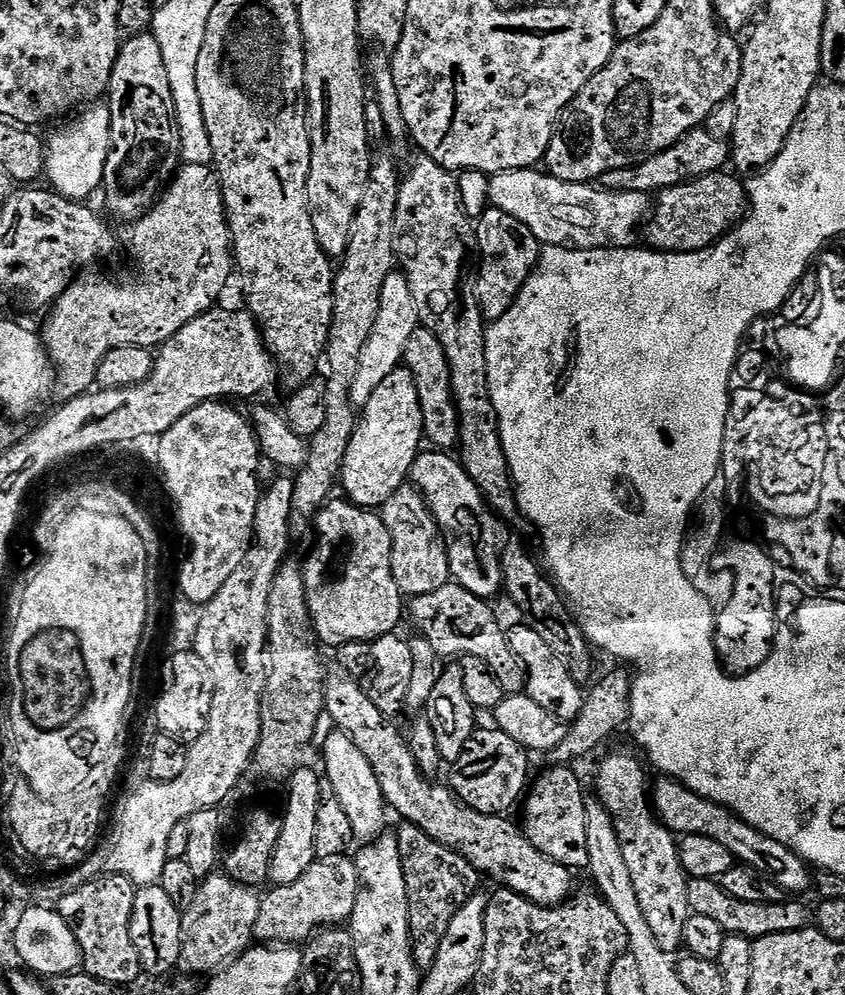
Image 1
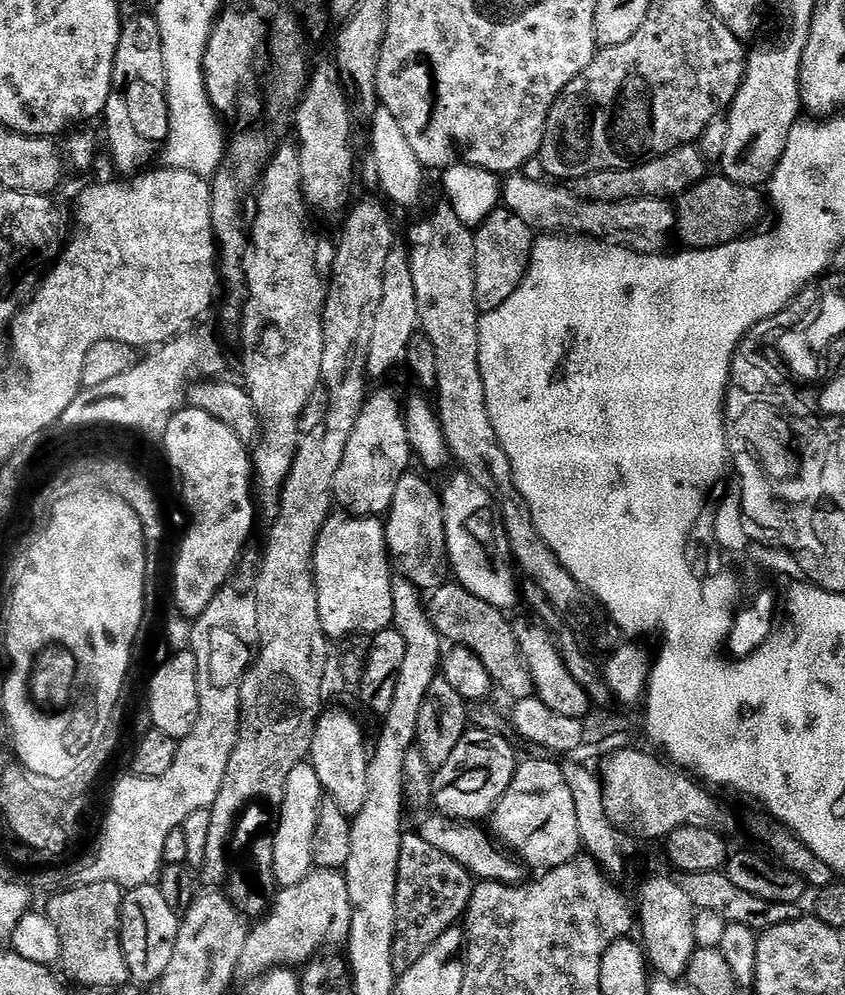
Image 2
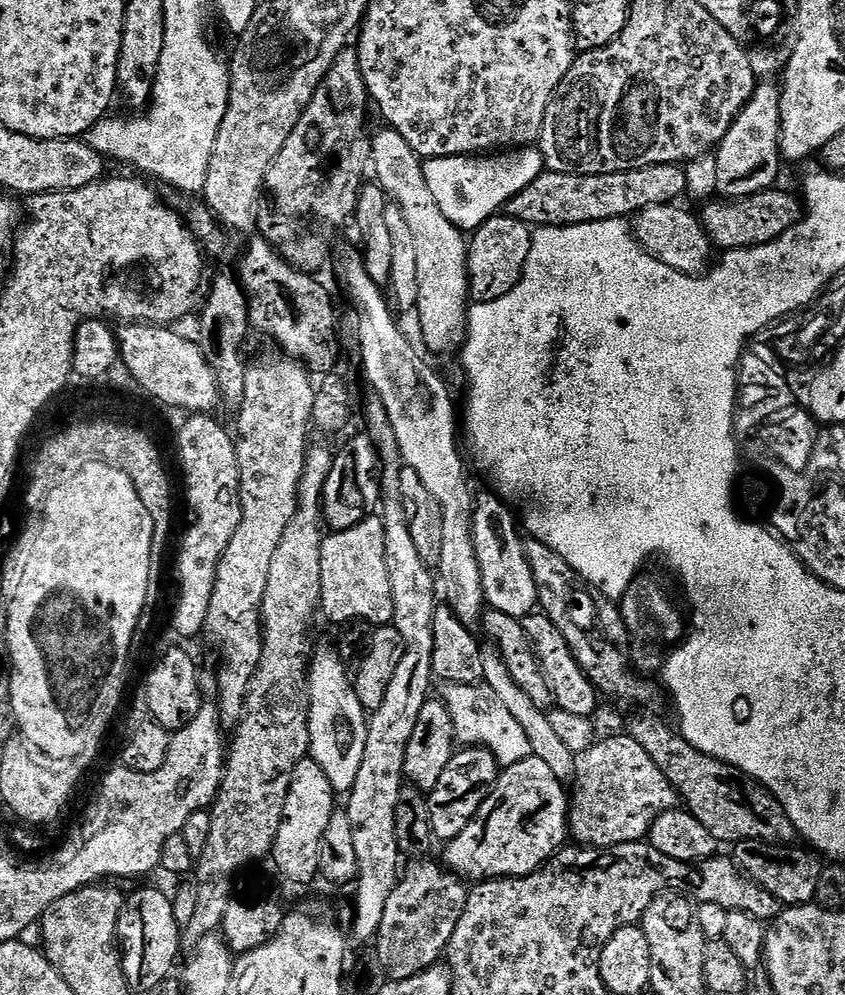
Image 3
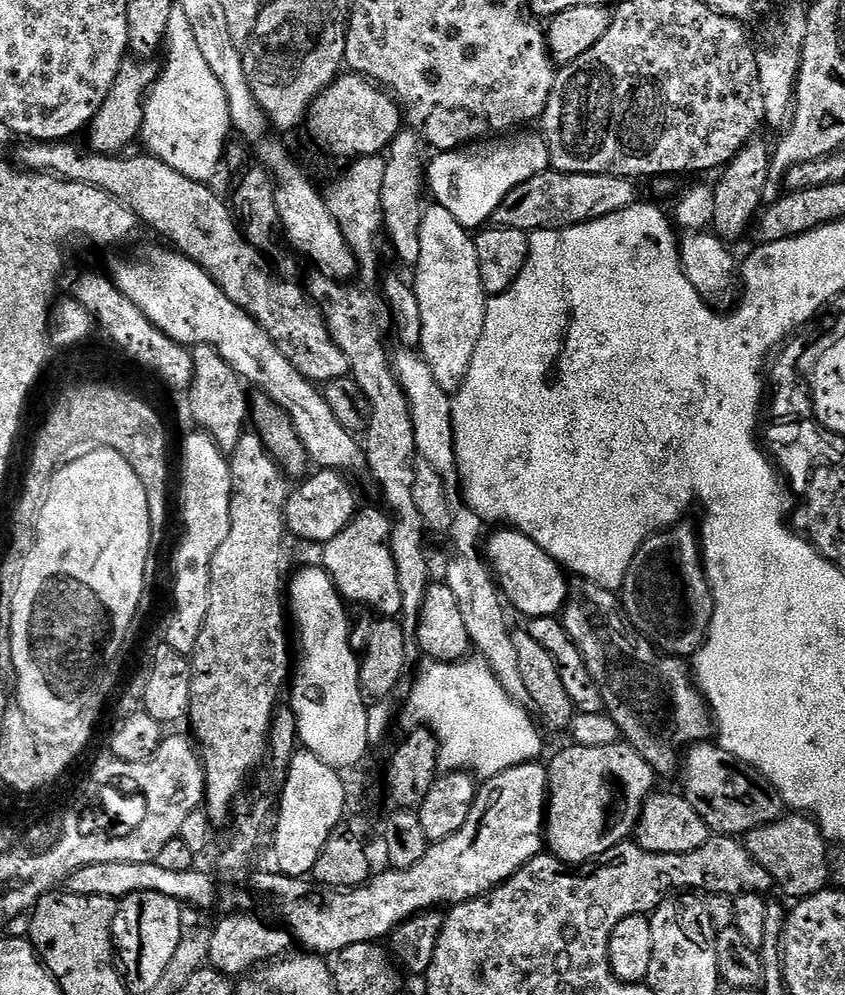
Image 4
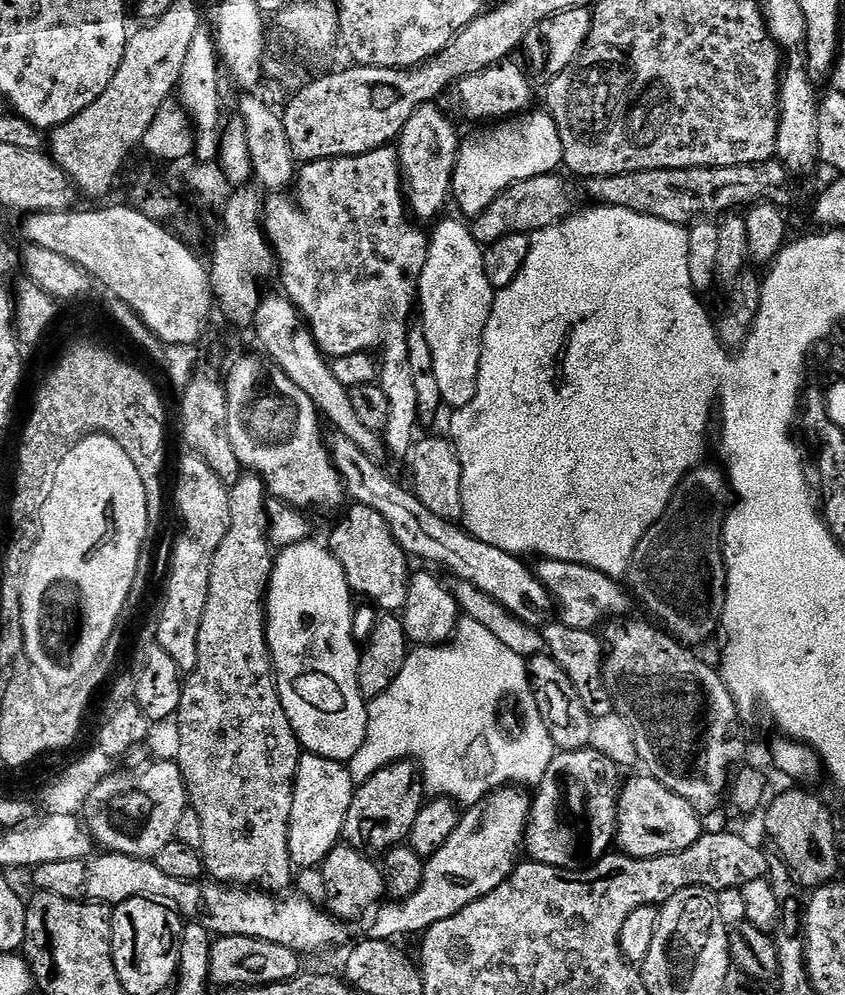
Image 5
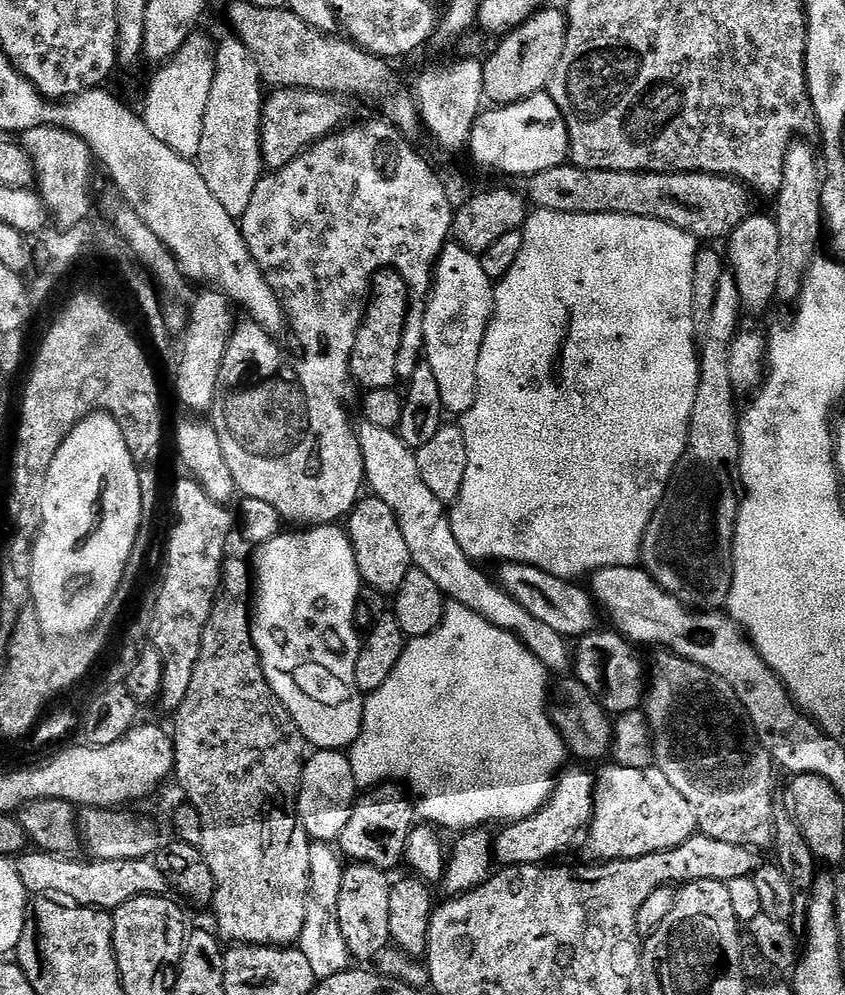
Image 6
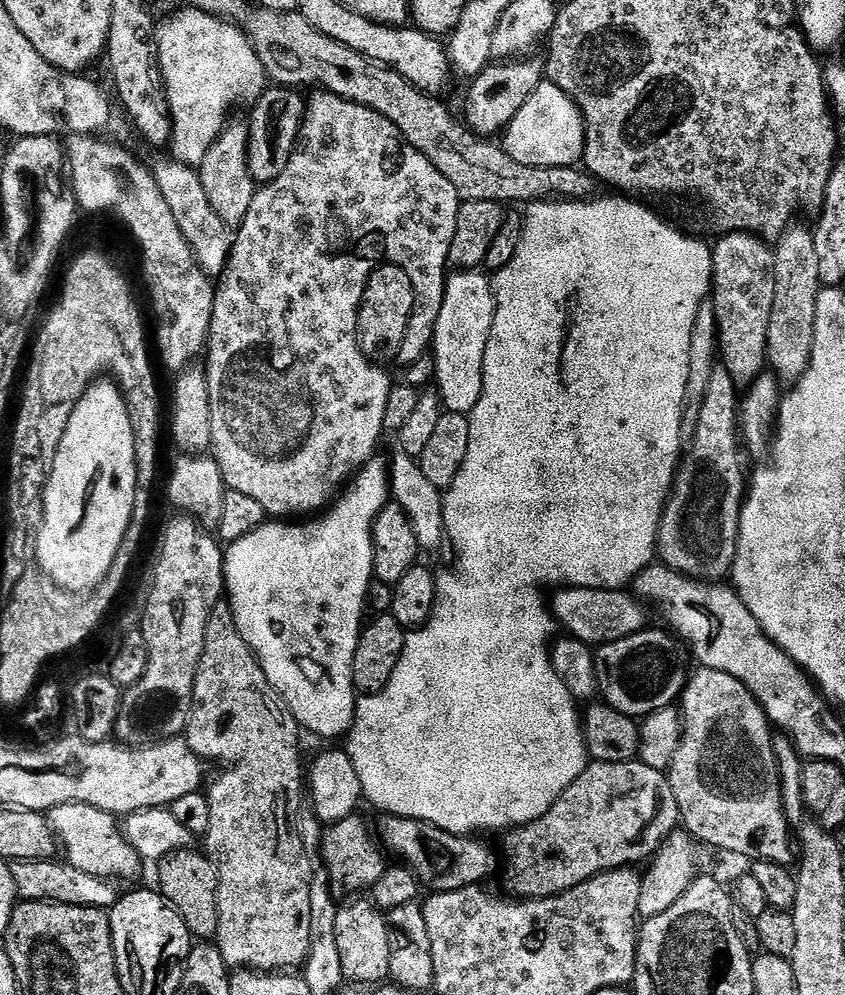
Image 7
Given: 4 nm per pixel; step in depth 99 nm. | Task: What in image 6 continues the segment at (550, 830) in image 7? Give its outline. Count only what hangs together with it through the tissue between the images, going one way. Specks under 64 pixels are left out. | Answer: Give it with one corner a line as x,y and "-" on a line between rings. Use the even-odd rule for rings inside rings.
609,763
609,768
604,768
601,772
595,773
596,789
592,795
592,820
589,821
586,829
586,837
588,836
588,852
596,862
607,862
609,860
629,860
630,858
642,858
646,854
654,854
655,852
665,852
671,848
682,846
690,837
697,835
698,829
696,819
694,818
694,810
690,806
690,802
686,802
686,798
682,798
682,794
678,794
678,790
674,790
674,786
670,786
670,781
666,779
666,774
662,774
662,770
655,766
650,768
631,768
630,766
622,766
621,764

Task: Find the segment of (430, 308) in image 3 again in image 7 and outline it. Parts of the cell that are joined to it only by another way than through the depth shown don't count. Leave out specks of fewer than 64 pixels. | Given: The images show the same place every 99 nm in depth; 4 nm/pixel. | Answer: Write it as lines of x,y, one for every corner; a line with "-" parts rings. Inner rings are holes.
456,270
445,279
442,310
438,314
438,322
432,331
430,348
436,362
434,384
440,387
438,389
440,402
447,411
470,414
474,406
478,406
478,402
484,397
486,346
490,342
490,330
494,326
495,313
496,295
492,292
491,279
483,271

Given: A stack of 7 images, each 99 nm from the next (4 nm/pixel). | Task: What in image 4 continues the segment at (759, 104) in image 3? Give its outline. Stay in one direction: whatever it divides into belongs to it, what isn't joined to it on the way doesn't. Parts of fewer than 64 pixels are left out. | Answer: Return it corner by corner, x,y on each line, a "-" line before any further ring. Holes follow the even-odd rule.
753,139
730,163
719,173
720,181
715,181
714,187
714,222
712,228
715,235
725,242
733,242
744,231
753,227
764,200
764,187
770,181
770,148

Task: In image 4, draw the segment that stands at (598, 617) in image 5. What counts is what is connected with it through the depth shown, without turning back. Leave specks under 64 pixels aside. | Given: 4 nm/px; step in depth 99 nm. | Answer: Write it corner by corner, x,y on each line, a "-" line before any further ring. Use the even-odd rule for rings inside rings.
507,526
497,527
495,531
486,540
486,560
503,599
509,605
512,603
528,620
547,616
559,617
570,595
567,580
569,577
565,569
561,568
557,560
550,558
550,554
546,554
546,550
538,546
538,542
526,538
526,534

